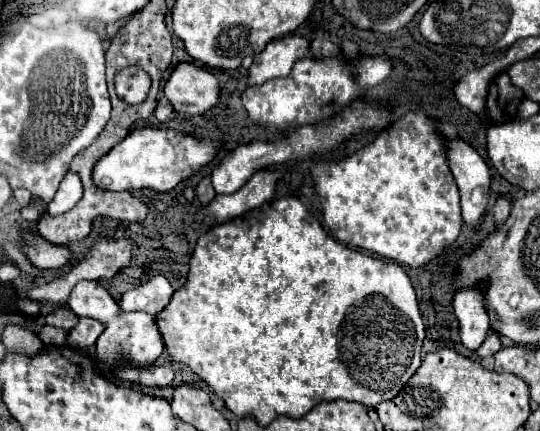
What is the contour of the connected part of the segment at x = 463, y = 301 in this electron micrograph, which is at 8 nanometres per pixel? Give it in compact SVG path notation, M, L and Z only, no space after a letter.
M474 286L468 290L460 290L454 294L454 314L458 318L458 328L460 328L460 344L474 352L480 348L484 342L490 324L488 324L488 314L482 302L484 294Z

